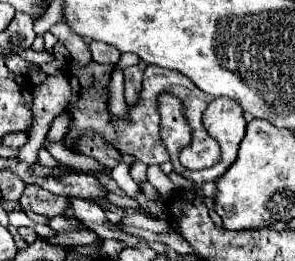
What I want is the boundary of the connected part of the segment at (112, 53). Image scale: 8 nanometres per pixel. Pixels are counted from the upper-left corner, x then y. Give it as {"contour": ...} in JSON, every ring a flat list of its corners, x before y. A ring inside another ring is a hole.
{"contour":[[91,41,89,43,89,51,91,51,91,55,93,55,93,59,97,63,111,63,111,65,115,65,119,61,119,57,121,57,121,53,115,47,103,45,101,41]]}

